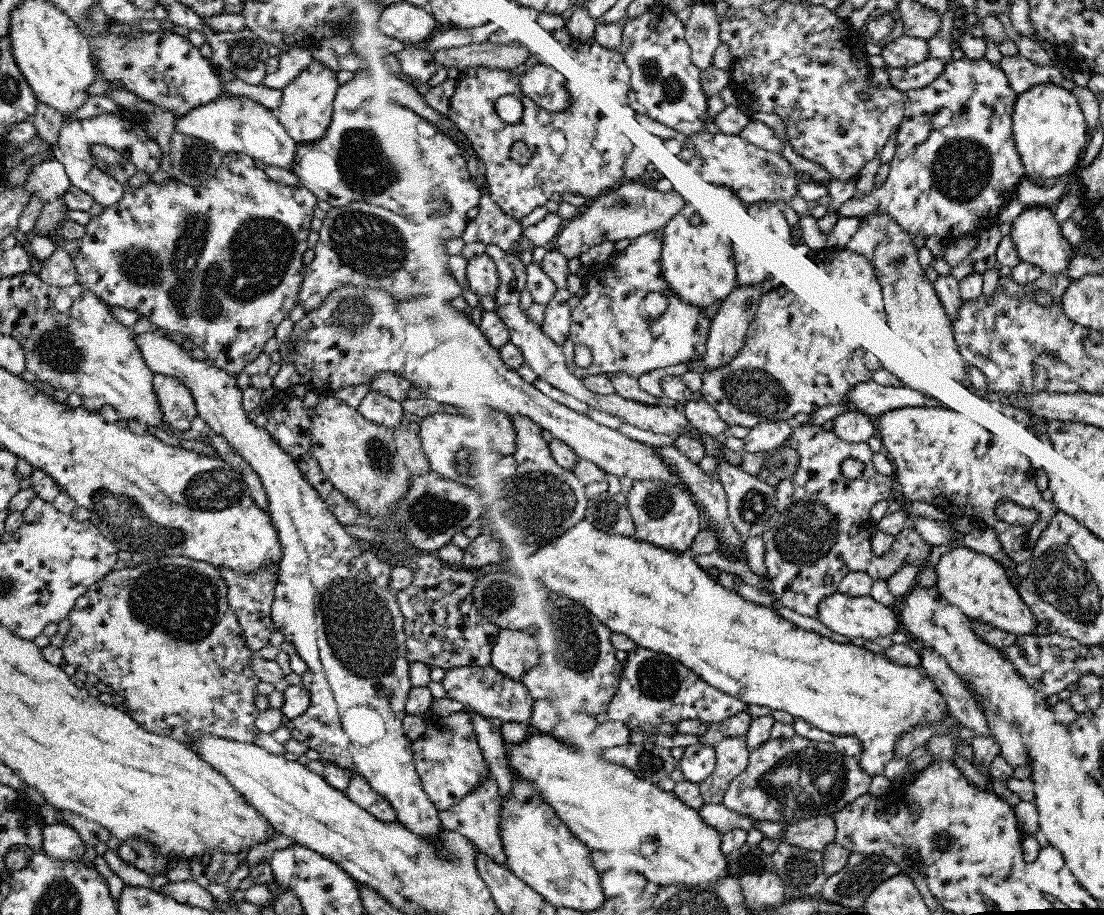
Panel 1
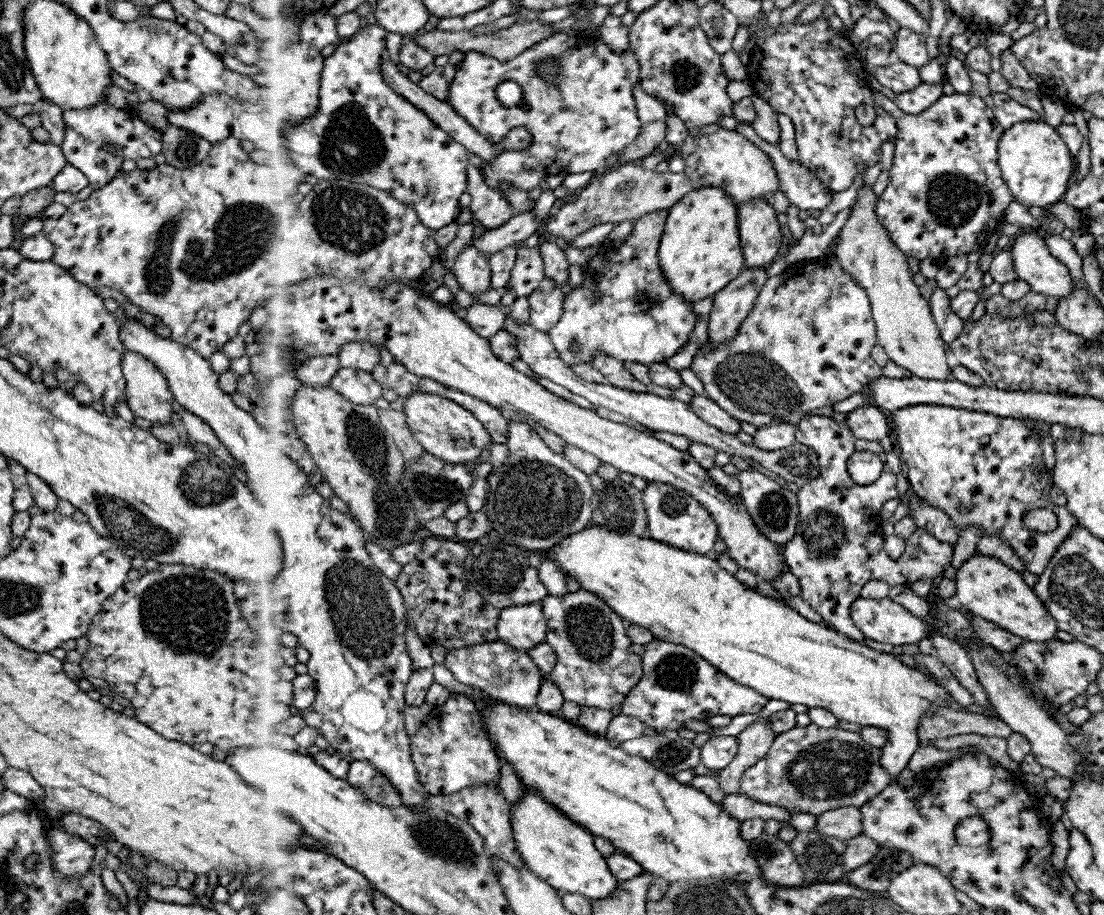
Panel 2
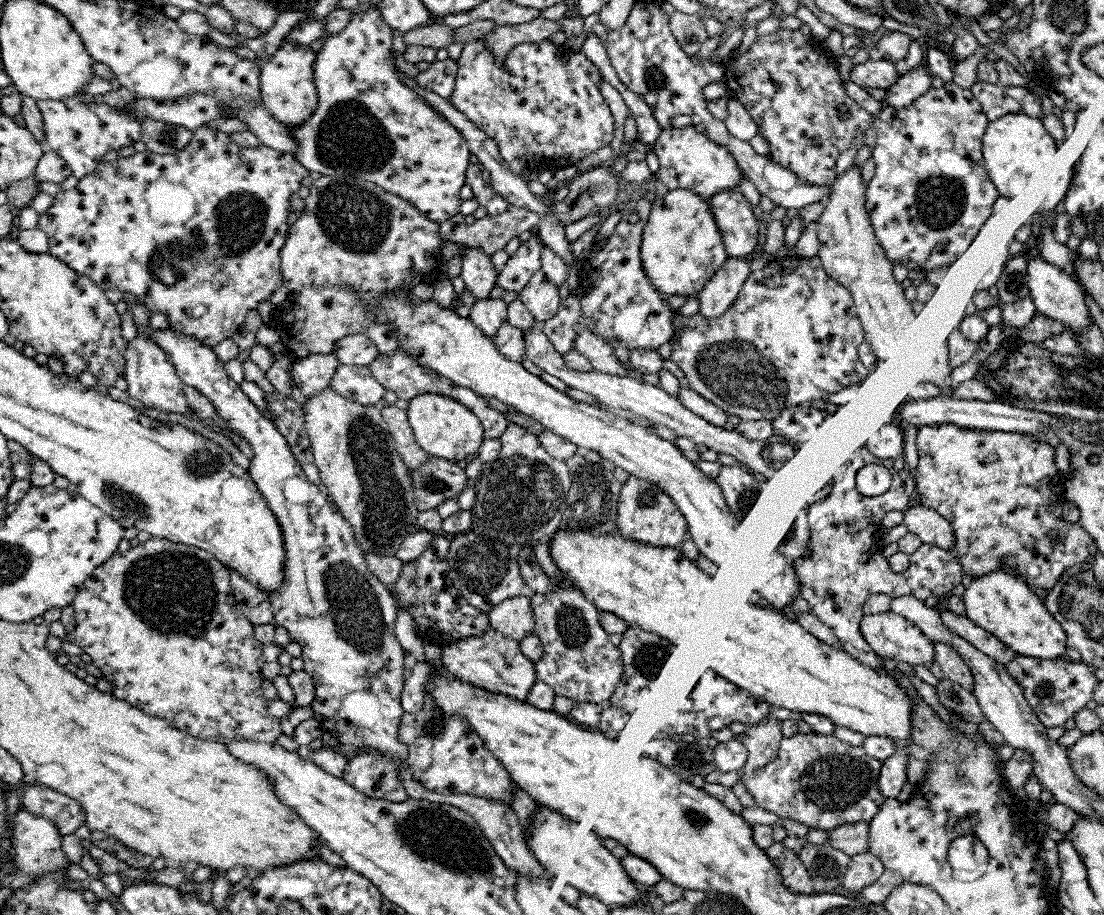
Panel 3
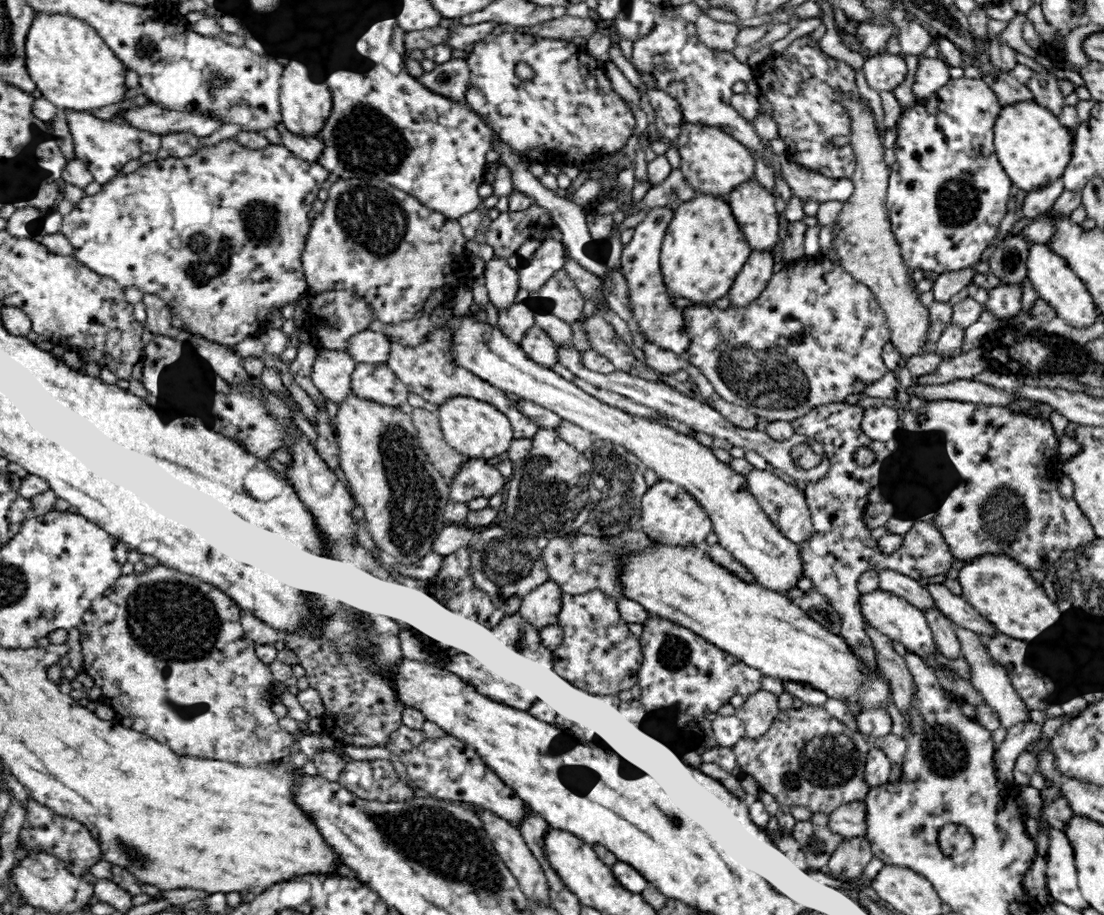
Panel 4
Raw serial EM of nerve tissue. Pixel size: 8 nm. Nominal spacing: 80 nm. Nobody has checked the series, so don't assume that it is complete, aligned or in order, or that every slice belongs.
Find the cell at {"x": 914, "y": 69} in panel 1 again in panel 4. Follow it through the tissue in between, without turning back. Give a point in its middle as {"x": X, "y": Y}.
{"x": 932, "y": 73}

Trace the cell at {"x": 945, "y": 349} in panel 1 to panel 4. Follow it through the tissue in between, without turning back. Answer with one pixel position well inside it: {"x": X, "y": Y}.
{"x": 866, "y": 249}

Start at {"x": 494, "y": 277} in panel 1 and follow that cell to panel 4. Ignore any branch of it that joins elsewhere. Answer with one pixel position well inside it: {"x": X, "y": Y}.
{"x": 502, "y": 281}

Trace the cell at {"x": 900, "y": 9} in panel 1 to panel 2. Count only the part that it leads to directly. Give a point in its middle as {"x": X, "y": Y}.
{"x": 910, "y": 48}

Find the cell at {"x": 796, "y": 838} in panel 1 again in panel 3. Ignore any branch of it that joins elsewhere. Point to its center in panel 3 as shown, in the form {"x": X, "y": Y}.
{"x": 851, "y": 838}

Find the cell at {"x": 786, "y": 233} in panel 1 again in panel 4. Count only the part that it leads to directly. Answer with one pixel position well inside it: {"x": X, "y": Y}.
{"x": 752, "y": 206}

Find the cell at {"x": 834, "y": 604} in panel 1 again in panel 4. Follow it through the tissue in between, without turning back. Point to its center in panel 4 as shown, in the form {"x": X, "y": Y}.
{"x": 900, "y": 620}

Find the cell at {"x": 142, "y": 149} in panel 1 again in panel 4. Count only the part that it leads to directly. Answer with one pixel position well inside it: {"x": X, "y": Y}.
{"x": 104, "y": 146}

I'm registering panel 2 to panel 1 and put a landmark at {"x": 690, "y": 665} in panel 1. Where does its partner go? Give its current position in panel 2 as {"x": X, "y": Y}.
{"x": 713, "y": 662}

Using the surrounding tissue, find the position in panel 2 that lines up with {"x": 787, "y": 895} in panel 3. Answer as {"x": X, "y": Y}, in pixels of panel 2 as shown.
{"x": 778, "y": 885}

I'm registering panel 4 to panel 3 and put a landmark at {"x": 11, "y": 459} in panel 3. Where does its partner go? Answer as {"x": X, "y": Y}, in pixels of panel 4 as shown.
{"x": 13, "y": 481}

